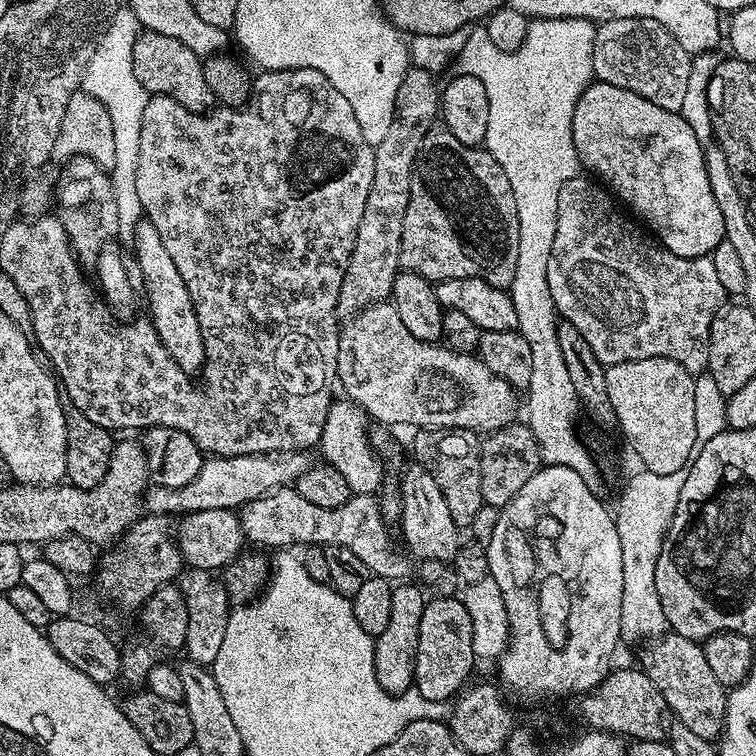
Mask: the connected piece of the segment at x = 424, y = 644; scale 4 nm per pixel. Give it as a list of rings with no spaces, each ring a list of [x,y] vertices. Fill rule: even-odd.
[[[456,596],[429,599],[422,610],[422,626],[418,630],[415,692],[427,700],[451,701],[469,683],[468,675],[477,664],[470,614],[466,614],[463,599]]]

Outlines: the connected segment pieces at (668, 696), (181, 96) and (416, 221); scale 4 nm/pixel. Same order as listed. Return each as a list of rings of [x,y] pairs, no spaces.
[[[665,634],[655,641],[644,652],[642,671],[658,686],[664,699],[665,709],[675,719],[682,722],[698,738],[706,738],[713,742],[721,739],[728,705],[728,692],[714,678],[709,664],[706,663],[706,654],[697,641],[682,638],[675,634]]]
[[[141,31],[134,42],[134,74],[148,93],[174,98],[174,102],[186,106],[186,110],[191,112],[204,112],[213,103],[210,86],[206,86],[206,78],[202,78],[201,57],[196,56],[194,50],[182,46],[178,38],[166,38],[166,34]]]
[[[433,130],[426,134],[426,138],[422,138],[422,146],[420,152],[416,155],[416,168],[412,171],[412,181],[410,182],[410,202],[406,206],[406,218],[402,218],[402,250],[400,251],[401,269],[413,272],[419,276],[424,276],[433,282],[441,280],[449,280],[450,278],[482,278],[490,286],[511,289],[512,275],[514,274],[514,266],[518,262],[518,202],[514,202],[514,190],[510,190],[510,178],[506,178],[506,170],[502,170],[502,166],[498,166],[498,162],[483,147],[477,146],[471,148],[462,142],[458,142],[458,138],[454,138],[454,134],[450,134],[446,130]]]

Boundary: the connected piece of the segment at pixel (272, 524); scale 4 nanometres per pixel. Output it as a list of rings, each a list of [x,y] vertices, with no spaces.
[[[289,486],[252,500],[239,509],[238,515],[244,539],[249,545],[261,544],[271,550],[288,550],[293,547],[291,544],[321,545],[324,548],[346,546],[346,550],[365,562],[373,575],[387,580],[402,580],[410,570],[409,555],[402,548],[392,546],[379,501],[370,495],[349,495],[342,506],[327,508],[306,502],[295,487]]]

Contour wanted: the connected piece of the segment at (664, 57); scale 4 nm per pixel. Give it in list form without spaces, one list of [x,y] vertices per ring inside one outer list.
[[[614,18],[603,21],[597,27],[592,55],[592,75],[601,84],[622,86],[622,90],[642,94],[642,98],[654,102],[654,106],[662,106],[662,110],[680,112],[688,100],[688,79],[692,76],[692,60],[693,57],[686,50],[682,50],[682,46],[678,46],[674,34],[670,34],[666,26],[661,26],[651,18]]]

